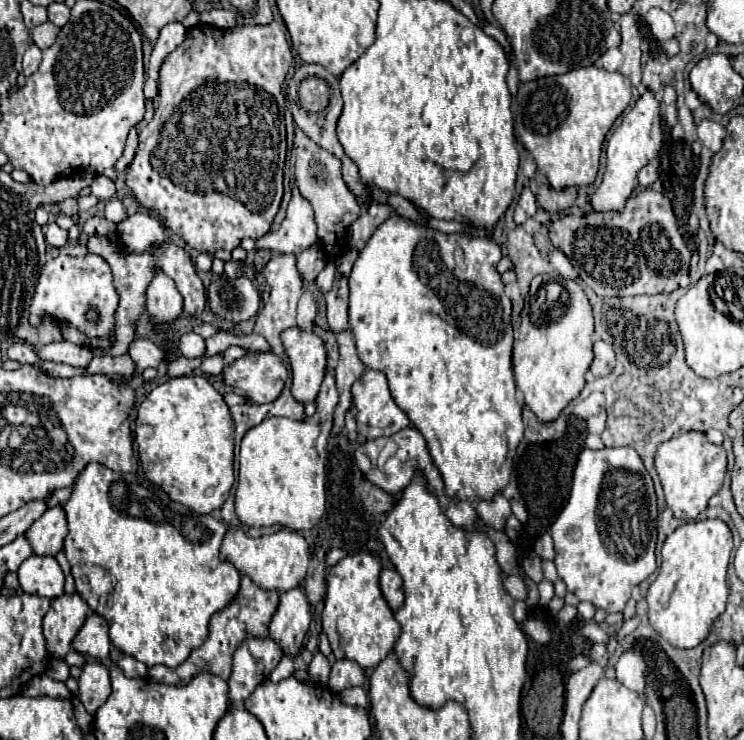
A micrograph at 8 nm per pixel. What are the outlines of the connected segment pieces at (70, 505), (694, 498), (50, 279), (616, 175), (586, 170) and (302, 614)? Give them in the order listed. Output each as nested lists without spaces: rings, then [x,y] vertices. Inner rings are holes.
[[[89,462],[77,476],[63,510],[69,528],[63,552],[71,564],[75,588],[89,608],[109,622],[111,644],[147,668],[157,664],[177,668],[183,664],[189,652],[207,638],[209,618],[225,608],[239,590],[241,574],[233,564],[219,560],[219,546],[227,526],[211,514],[197,514],[173,502],[141,474],[113,472],[97,462]]]
[[[685,432],[663,442],[657,448],[655,468],[663,484],[667,508],[673,512],[675,518],[691,522],[707,508],[709,498],[721,488],[727,468],[727,454],[719,444],[709,444],[705,434]]]
[[[97,254],[87,256],[57,256],[47,260],[39,274],[39,282],[29,302],[29,324],[39,326],[45,316],[55,322],[65,322],[75,326],[89,338],[113,338],[115,336],[115,320],[113,314],[119,308],[119,294],[113,286],[113,272],[105,258]],[[89,306],[95,306],[101,314],[101,324],[91,326],[85,318]]]
[[[645,92],[637,104],[623,116],[621,126],[615,128],[607,142],[607,170],[603,176],[601,186],[589,194],[587,204],[593,212],[621,212],[625,208],[627,198],[631,196],[637,184],[637,172],[651,162],[663,144],[663,130],[661,130],[661,114],[659,102],[655,100],[653,92]]]
[[[587,66],[563,76],[539,78],[519,86],[515,130],[555,190],[593,184],[605,134],[631,102],[631,80],[621,72]]]
[[[293,588],[281,592],[277,612],[269,624],[269,634],[275,642],[281,644],[285,654],[299,654],[303,646],[303,638],[309,630],[311,622],[311,606],[305,594],[305,588]]]

